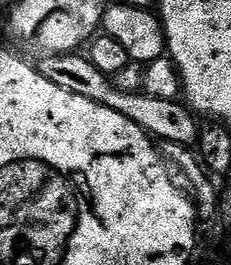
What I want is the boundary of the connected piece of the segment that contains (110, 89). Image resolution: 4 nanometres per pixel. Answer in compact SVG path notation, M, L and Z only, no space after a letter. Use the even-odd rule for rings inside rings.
M66 54L63 56L40 57L39 70L43 78L55 82L55 86L63 86L63 90L71 90L71 94L79 94L83 98L91 98L91 102L99 102L139 125L157 142L175 142L186 146L196 145L201 134L201 124L188 103L180 99L151 98L139 92L124 92L113 85L113 81L103 70L98 70L95 62L91 62L85 54Z

